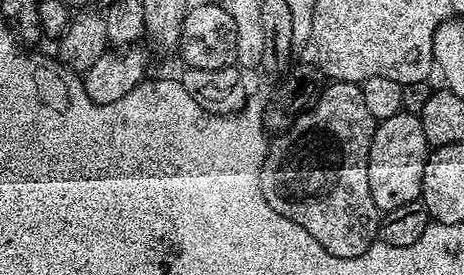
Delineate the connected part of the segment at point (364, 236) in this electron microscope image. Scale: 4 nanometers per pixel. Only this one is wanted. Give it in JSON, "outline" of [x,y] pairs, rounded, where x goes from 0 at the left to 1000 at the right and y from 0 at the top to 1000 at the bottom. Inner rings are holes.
{"outline":[[[720,295],[707,309],[675,371],[666,400],[668,429],[653,447],[651,469],[636,465],[623,491],[580,516],[560,622],[560,680],[586,767],[603,767],[612,796],[629,796],[629,811],[655,825],[655,840],[664,840],[664,855],[672,855],[672,869],[698,898],[698,913],[759,942],[784,927],[784,913],[815,876],[819,764],[802,724],[802,680],[793,680],[793,564],[810,444],[784,375],[774,298]]]}

